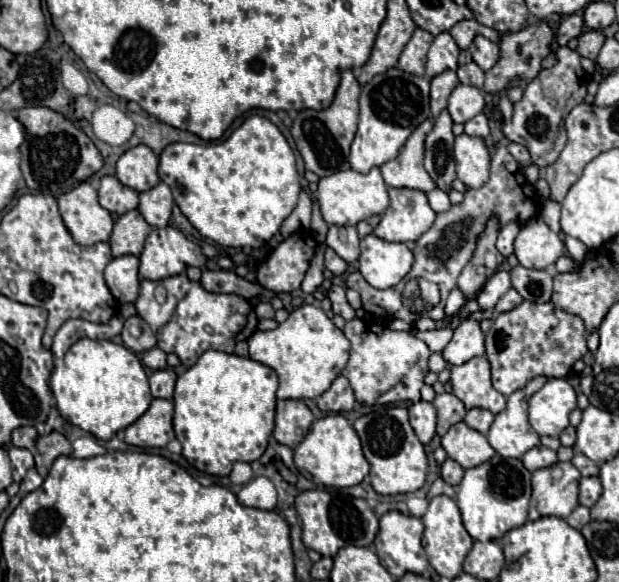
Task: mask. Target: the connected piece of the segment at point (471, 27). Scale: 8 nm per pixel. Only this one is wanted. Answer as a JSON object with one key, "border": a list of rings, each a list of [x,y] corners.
{"border":[[[462,20],[462,22],[458,22],[456,26],[450,28],[450,34],[452,34],[452,38],[456,40],[456,44],[462,50],[466,50],[472,44],[474,36],[478,36],[478,34],[490,38],[492,42],[498,42],[500,40],[500,34],[494,28],[486,28],[486,26],[478,24],[476,20]]]}

